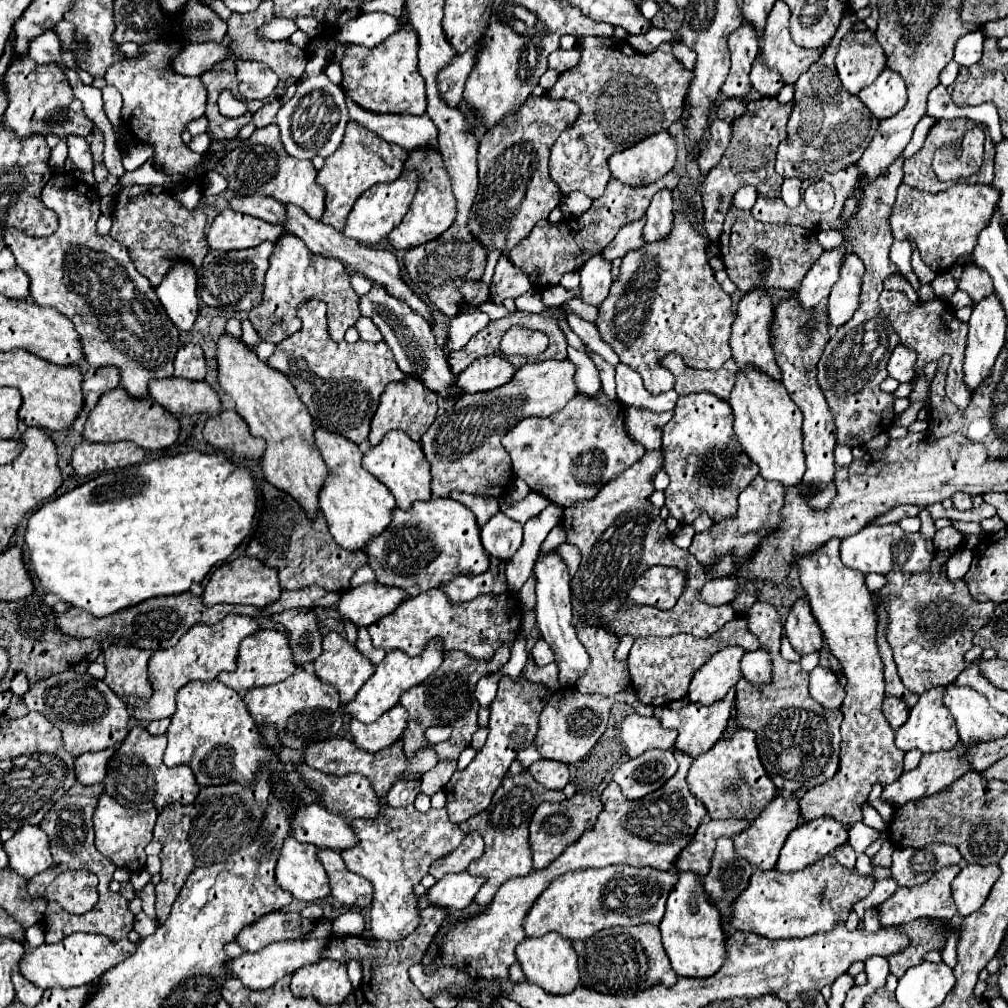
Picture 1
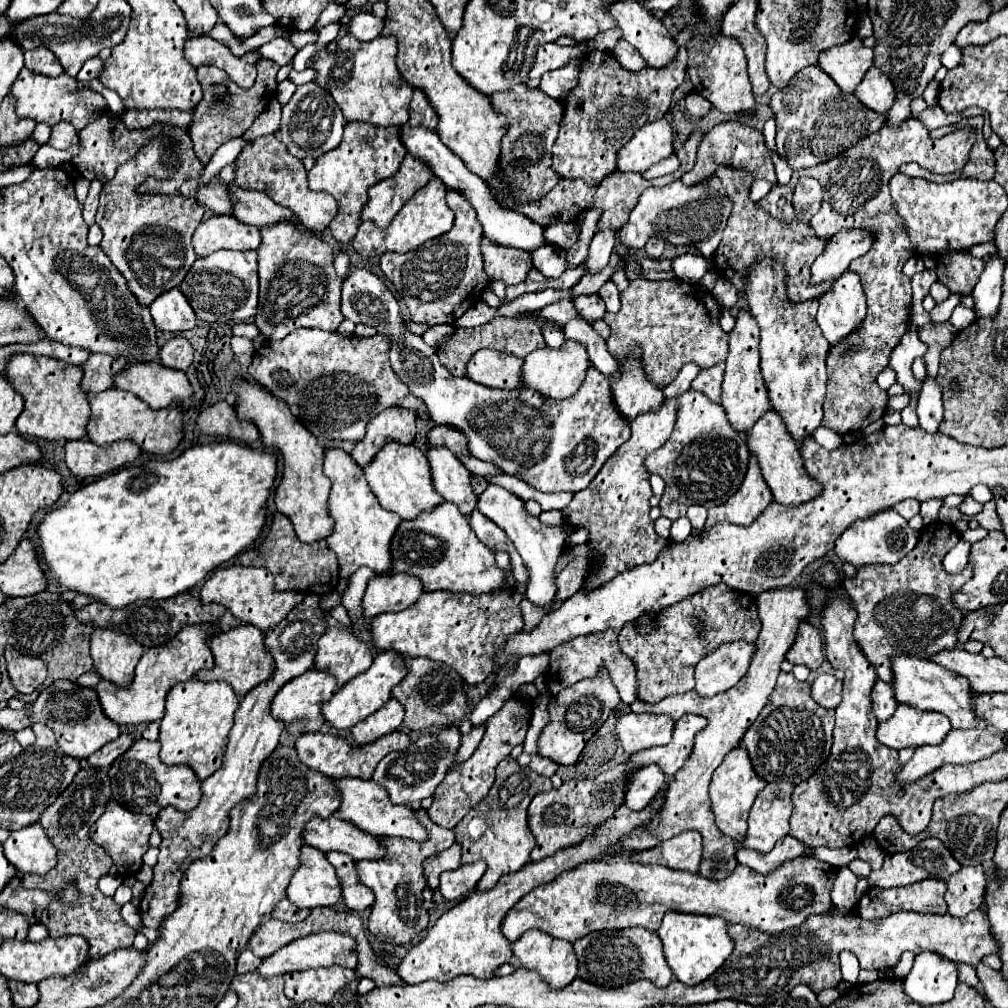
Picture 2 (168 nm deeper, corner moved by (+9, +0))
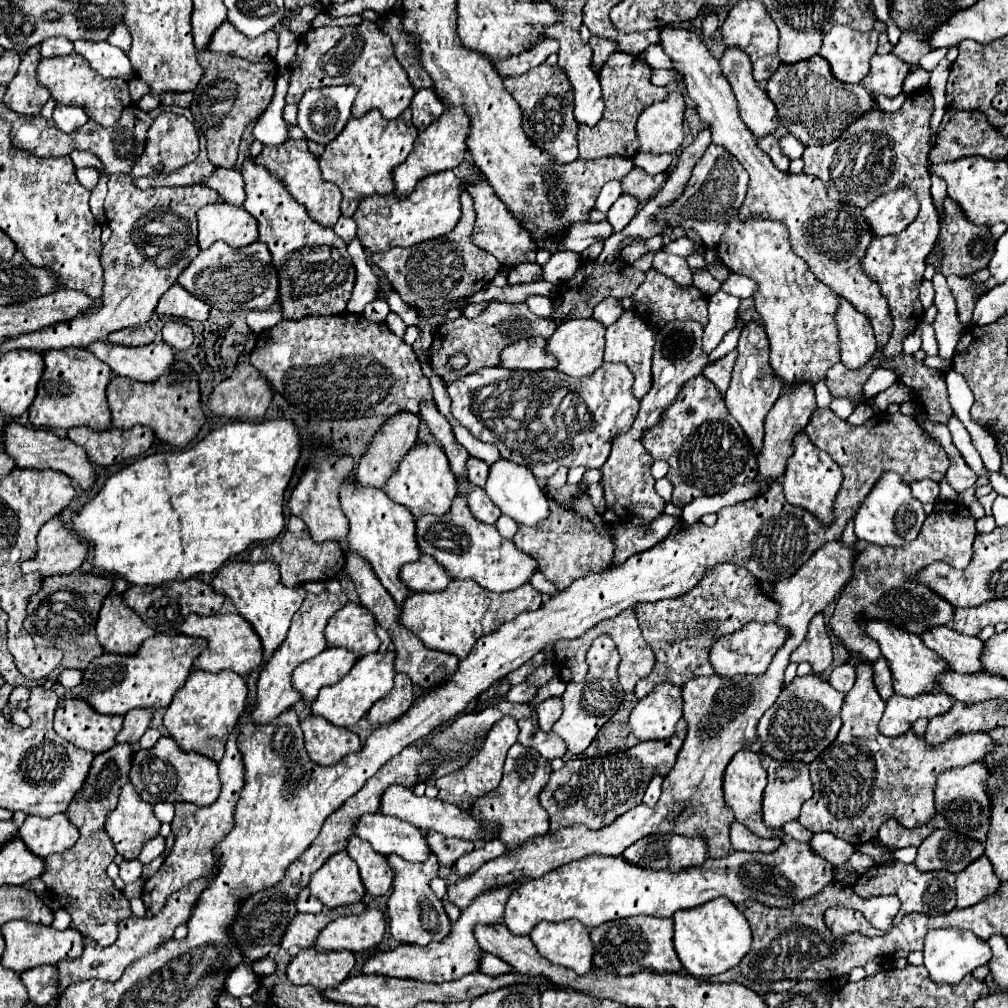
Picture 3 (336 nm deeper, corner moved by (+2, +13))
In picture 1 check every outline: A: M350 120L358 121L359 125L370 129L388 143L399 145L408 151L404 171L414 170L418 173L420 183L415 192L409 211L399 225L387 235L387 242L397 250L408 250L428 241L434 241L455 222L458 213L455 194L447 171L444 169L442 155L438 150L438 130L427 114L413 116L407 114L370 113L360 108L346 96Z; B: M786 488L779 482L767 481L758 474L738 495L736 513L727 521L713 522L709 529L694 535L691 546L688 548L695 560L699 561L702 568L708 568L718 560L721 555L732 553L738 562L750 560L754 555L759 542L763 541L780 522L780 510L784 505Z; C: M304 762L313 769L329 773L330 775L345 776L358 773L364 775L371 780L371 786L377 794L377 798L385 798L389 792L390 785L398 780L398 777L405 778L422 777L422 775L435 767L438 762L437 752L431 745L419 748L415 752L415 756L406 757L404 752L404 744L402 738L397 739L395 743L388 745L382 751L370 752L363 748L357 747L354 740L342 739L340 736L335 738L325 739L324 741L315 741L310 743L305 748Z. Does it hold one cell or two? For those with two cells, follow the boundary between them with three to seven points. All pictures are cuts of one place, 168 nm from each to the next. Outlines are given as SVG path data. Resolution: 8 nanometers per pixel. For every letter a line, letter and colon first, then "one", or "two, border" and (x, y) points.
A: two, border (437, 148), (420, 147), (408, 152)
B: one
C: one

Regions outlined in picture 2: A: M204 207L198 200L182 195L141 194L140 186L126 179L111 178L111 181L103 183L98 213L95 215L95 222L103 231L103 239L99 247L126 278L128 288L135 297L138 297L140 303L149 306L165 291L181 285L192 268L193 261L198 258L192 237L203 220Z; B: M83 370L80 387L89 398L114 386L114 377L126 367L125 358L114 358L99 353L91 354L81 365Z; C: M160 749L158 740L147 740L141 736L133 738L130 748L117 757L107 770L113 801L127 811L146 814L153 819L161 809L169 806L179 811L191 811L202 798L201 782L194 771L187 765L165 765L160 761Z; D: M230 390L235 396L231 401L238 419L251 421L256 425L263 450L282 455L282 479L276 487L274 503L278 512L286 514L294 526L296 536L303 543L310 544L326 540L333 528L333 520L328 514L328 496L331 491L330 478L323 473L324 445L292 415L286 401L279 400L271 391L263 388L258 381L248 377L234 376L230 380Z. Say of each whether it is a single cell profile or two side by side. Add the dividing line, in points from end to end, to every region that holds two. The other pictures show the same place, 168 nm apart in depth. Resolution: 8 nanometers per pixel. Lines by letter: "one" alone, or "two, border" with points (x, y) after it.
A: one
B: one
C: one
D: one

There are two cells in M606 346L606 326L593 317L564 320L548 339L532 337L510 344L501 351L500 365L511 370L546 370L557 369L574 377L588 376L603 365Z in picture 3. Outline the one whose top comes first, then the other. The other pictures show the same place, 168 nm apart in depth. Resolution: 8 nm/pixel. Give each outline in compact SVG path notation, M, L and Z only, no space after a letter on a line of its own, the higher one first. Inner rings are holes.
M593 317L573 318L557 325L554 334L548 338L546 352L558 360L556 367L558 371L569 376L582 377L588 376L603 365L605 346L606 326Z
M532 337L510 344L501 351L500 365L511 370L556 369L558 360L546 352L548 339Z

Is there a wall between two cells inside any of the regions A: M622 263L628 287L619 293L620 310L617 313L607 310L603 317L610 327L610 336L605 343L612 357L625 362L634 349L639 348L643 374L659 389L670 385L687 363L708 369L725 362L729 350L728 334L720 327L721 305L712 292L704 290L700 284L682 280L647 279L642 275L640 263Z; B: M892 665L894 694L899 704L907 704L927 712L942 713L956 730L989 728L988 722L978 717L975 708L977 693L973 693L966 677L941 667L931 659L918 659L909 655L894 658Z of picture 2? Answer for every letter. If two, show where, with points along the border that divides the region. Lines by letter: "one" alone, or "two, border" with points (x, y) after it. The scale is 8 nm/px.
A: one
B: one

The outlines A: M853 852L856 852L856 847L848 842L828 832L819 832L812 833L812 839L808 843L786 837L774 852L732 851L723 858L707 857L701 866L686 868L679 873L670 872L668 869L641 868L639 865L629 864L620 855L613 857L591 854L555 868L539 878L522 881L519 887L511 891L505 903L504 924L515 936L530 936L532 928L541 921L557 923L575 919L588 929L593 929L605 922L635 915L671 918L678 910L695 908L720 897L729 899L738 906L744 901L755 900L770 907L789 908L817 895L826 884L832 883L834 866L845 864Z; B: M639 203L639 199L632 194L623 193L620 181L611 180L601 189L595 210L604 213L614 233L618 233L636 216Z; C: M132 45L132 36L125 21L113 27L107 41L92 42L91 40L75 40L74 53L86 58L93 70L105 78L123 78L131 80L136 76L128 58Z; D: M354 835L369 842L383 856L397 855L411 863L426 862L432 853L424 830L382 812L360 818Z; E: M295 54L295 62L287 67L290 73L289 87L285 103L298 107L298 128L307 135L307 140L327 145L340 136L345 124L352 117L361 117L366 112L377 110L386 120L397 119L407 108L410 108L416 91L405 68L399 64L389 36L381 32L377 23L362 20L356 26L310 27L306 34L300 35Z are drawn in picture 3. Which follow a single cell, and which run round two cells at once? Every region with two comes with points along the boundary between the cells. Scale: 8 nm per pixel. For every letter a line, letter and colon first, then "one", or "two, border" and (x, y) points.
A: two, border (808, 843), (808, 846), (815, 853), (833, 866)
B: two, border (622, 192), (613, 203), (605, 214)
C: two, border (105, 41), (119, 47), (127, 55)
D: one
E: two, border (296, 105), (310, 88), (353, 84), (357, 88), (357, 93), (350, 108), (352, 116)

